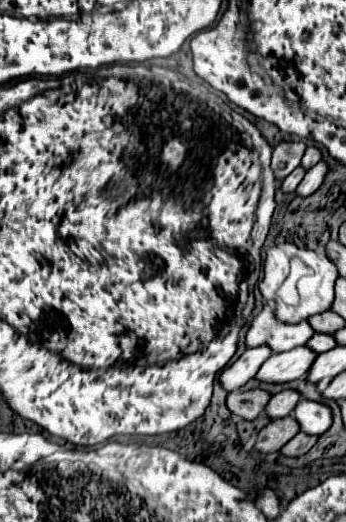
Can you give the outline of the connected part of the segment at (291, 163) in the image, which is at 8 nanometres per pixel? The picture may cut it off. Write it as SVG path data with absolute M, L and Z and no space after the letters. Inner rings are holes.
M282 141L282 143L278 143L274 147L272 171L274 171L278 181L288 177L300 165L304 151L306 151L306 143L304 141ZM292 149L296 149L296 151L292 151Z

